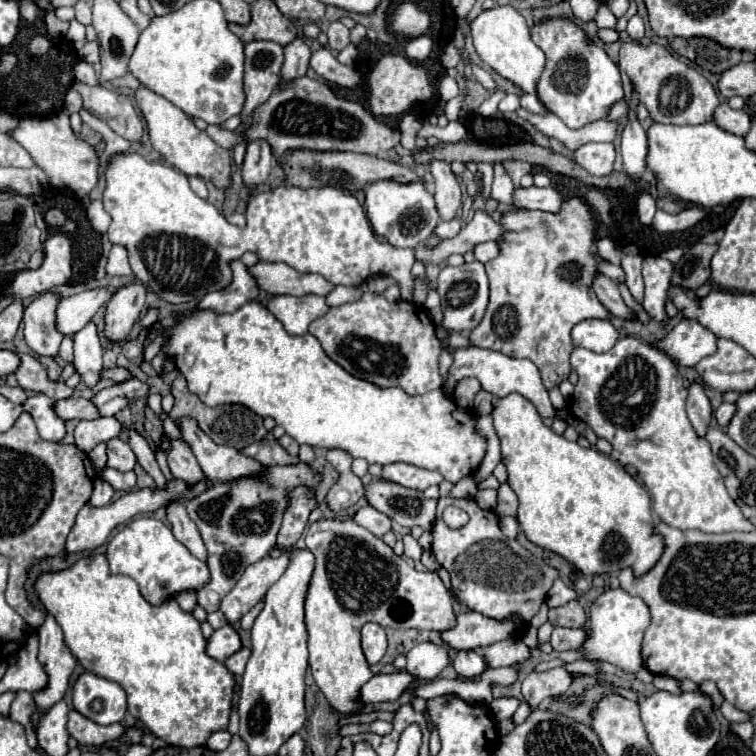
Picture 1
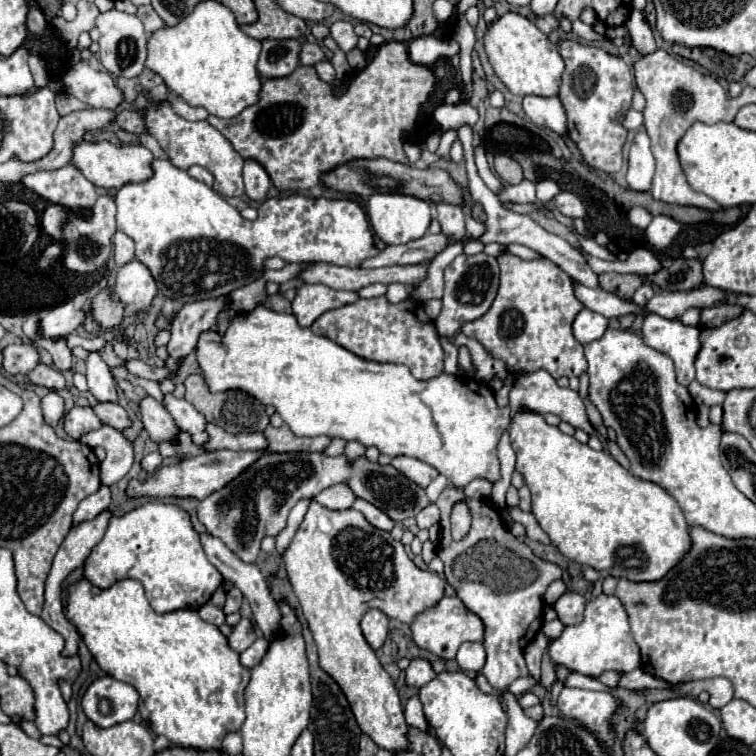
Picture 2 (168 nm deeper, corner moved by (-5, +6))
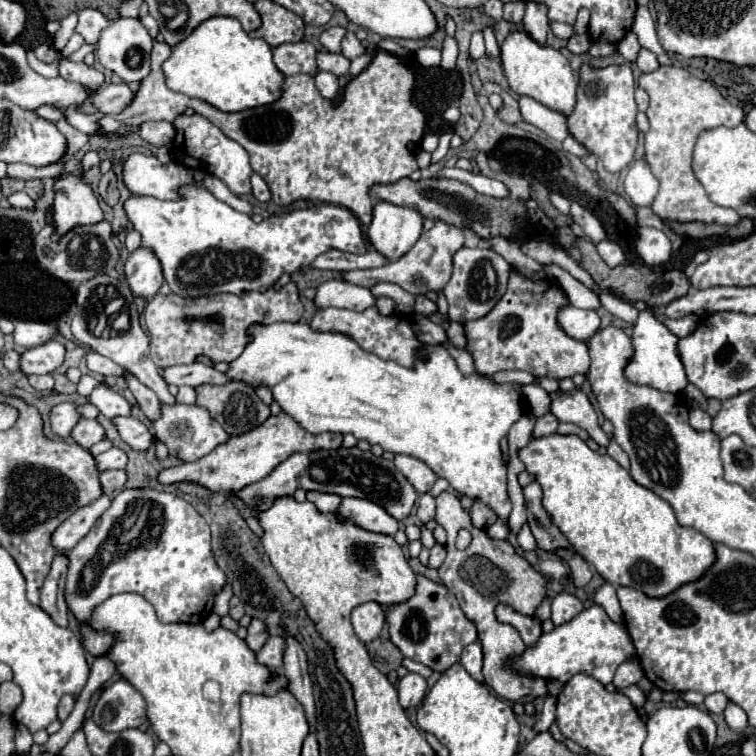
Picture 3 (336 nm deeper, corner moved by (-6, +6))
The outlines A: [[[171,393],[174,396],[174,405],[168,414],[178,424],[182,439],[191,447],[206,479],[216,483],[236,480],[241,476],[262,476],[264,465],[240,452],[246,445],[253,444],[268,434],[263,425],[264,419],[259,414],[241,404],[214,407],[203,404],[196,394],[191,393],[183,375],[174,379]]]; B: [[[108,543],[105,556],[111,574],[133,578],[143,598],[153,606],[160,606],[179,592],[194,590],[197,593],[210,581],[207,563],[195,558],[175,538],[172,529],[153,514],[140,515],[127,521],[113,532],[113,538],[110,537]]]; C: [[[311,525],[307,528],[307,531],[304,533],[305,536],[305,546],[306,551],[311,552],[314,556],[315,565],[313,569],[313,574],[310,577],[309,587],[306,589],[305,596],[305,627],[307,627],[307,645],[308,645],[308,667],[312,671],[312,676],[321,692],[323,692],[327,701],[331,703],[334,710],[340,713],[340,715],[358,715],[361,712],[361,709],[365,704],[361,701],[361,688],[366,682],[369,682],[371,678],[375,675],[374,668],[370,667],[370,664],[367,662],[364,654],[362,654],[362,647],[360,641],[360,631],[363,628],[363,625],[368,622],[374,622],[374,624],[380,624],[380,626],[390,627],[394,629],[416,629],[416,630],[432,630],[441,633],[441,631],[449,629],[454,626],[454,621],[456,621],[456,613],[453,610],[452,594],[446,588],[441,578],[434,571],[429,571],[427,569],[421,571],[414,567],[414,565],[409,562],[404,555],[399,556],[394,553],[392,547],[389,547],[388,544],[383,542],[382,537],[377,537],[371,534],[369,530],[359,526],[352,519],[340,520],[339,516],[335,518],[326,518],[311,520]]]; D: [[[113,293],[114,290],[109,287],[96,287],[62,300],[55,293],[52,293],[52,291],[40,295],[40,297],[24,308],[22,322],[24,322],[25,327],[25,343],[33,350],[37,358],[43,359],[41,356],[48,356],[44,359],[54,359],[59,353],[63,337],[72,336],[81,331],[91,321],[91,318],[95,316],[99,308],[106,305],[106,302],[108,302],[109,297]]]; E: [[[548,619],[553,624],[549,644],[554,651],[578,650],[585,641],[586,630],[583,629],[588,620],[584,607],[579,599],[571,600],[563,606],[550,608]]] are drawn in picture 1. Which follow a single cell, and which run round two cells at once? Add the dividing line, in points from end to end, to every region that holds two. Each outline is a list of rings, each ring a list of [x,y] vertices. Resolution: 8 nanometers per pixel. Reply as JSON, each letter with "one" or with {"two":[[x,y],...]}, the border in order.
{"A":{"two":[[178,423],[184,416],[192,417],[216,443],[240,450]]},"B":"one","C":"one","D":{"two":[[60,300],[54,309],[54,327],[63,336]]},"E":{"two":[[554,626],[568,627],[582,628]]}}

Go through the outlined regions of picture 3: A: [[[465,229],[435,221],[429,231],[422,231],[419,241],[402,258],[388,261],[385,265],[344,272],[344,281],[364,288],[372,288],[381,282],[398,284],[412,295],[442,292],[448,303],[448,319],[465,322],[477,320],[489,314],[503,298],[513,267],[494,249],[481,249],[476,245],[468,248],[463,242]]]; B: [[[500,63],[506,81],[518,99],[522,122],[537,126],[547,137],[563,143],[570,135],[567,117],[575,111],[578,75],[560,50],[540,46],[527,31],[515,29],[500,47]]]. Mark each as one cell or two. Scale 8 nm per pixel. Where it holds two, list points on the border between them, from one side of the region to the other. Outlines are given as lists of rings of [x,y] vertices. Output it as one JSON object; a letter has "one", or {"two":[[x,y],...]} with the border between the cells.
{"A":{"two":[[466,245],[462,246],[452,256],[451,274],[442,291]]},"B":{"two":[[517,97],[528,95],[566,117]]}}

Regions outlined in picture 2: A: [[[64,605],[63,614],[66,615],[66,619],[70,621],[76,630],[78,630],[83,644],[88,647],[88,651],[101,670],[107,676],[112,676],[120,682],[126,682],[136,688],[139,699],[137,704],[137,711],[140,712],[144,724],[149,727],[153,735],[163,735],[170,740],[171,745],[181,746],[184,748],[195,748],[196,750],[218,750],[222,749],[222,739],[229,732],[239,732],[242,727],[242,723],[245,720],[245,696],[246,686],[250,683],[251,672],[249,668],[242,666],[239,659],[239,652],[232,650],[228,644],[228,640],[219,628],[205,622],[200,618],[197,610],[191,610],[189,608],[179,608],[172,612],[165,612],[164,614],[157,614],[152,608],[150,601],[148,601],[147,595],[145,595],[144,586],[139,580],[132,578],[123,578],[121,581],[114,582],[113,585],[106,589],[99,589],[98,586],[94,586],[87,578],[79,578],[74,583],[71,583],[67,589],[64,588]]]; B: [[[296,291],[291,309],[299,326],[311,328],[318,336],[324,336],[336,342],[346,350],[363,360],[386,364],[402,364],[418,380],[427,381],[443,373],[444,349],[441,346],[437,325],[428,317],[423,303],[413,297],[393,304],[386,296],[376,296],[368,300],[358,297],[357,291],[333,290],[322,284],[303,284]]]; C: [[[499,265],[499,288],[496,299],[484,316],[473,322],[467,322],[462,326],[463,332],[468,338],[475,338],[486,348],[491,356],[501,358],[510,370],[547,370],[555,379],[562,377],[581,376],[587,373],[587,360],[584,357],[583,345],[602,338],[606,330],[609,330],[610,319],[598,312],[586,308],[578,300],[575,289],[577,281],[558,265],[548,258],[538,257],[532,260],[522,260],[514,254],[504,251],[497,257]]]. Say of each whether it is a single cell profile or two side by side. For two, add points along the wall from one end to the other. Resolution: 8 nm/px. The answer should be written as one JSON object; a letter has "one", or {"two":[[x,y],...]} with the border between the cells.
{"A":"one","B":{"two":[[359,298],[356,301],[324,311],[311,324],[311,327]]},"C":{"two":[[584,306],[575,315],[571,324],[572,336],[582,345]]}}

